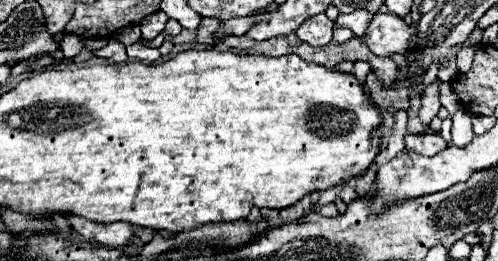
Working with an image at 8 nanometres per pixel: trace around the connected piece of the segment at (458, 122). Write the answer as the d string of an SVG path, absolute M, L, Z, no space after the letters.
M459 108L453 116L453 128L451 128L451 138L455 146L465 146L473 138L473 128L471 128L471 114L465 112L465 108Z

